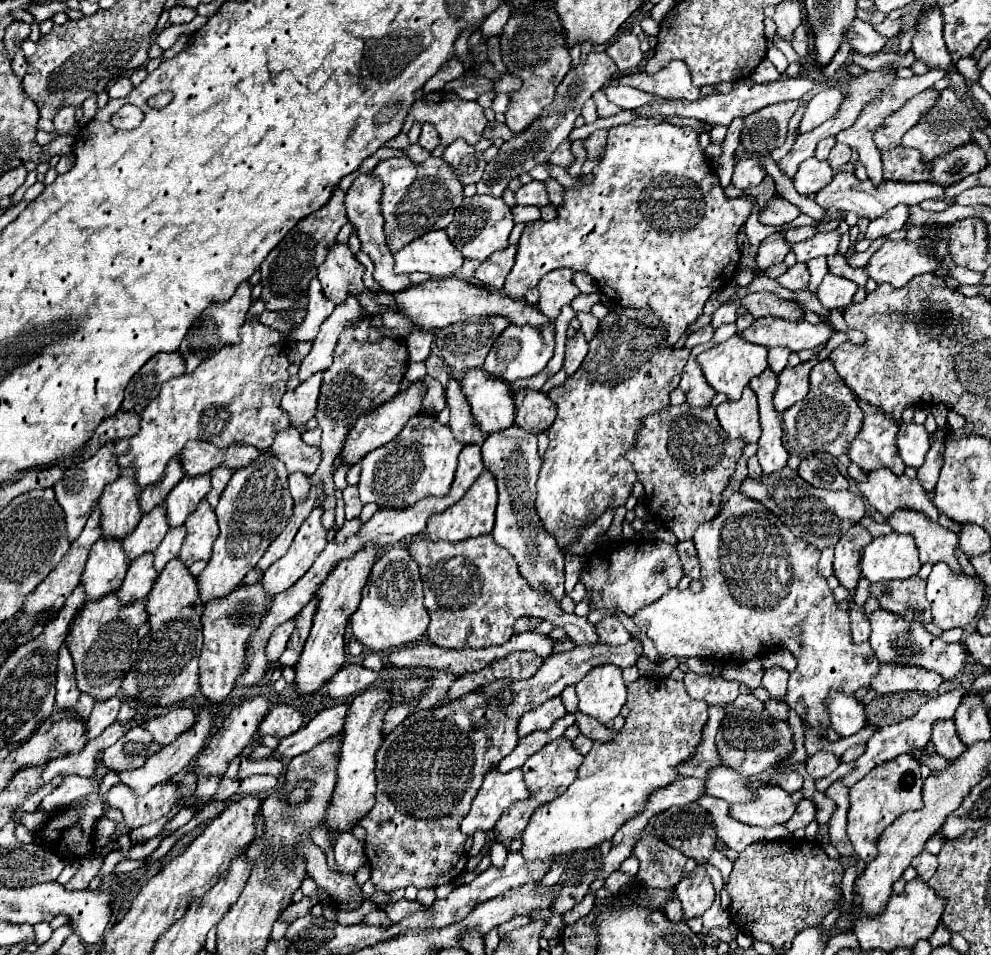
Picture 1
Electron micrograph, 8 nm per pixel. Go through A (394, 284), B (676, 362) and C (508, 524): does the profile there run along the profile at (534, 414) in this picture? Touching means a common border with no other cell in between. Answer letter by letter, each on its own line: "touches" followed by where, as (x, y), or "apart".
A: apart
B: touches (556, 410)
C: touches (525, 430)

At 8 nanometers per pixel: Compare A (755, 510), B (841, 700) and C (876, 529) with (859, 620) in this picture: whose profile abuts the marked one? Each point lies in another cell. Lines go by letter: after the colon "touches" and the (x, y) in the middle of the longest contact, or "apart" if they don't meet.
A: touches (850, 632)
B: apart
C: apart

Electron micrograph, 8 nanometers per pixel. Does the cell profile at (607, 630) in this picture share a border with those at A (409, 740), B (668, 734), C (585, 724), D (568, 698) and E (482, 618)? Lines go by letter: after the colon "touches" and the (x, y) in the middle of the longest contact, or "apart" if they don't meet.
A: touches (614, 645)
B: apart
C: apart
D: apart
E: touches (596, 633)

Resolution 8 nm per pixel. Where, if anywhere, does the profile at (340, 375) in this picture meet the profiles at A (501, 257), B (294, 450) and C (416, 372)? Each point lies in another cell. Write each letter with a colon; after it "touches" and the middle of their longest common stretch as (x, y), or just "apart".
A: apart
B: touches (319, 461)
C: touches (406, 369)

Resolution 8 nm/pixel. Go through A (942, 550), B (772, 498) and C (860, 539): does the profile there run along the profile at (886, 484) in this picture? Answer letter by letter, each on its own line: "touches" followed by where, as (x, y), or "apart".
A: touches (913, 510)
B: touches (863, 498)
C: apart

